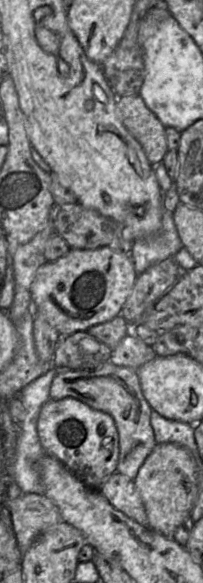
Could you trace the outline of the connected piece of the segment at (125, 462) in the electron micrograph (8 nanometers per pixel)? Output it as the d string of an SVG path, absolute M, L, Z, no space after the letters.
M109 361L100 363L94 369L58 370L49 397L51 400L74 398L92 409L109 414L119 437L117 472L134 480L139 468L157 444L150 423L153 409L143 396L137 370L116 366Z

